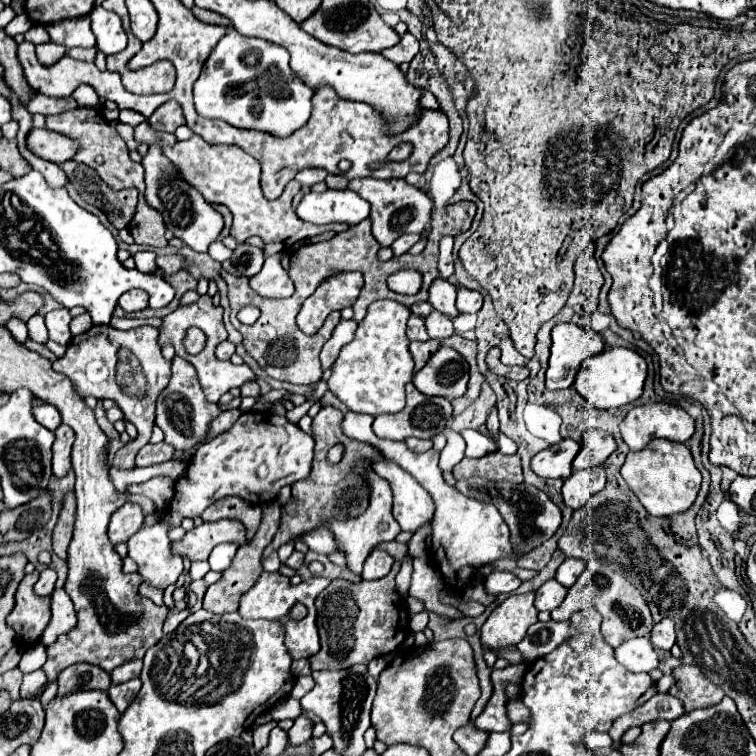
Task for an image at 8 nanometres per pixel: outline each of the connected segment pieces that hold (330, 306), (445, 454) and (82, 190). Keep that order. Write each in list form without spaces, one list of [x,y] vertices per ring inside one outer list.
[[[342,271],[326,277],[320,287],[304,301],[296,323],[304,333],[316,333],[332,311],[350,307],[358,297],[364,279],[356,271]]]
[[[446,429],[446,437],[448,437],[448,443],[440,453],[440,469],[452,471],[452,467],[464,459],[464,439],[460,433],[454,433],[450,429]]]
[[[64,161],[60,163],[60,169],[68,175],[70,183],[76,187],[80,197],[86,203],[102,209],[116,229],[128,227],[128,223],[134,217],[134,209],[138,201],[136,187],[130,187],[124,191],[112,191],[100,179],[100,175],[96,175],[96,171],[76,161]]]

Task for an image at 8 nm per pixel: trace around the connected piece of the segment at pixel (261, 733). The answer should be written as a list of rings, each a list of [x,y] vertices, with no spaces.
[[[268,721],[268,723],[258,725],[258,727],[254,729],[254,747],[256,747],[258,751],[268,743],[268,733],[270,733],[276,725],[278,725],[276,721]]]

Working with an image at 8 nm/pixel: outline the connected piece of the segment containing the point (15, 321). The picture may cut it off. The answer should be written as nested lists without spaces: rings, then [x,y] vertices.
[[[12,317],[12,319],[6,323],[6,327],[12,331],[12,335],[14,335],[16,339],[20,339],[20,343],[26,341],[26,335],[28,335],[26,321],[22,321],[20,317]]]

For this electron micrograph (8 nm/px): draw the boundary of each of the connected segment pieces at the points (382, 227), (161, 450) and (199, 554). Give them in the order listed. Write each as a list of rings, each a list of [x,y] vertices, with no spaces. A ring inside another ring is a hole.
[[[376,177],[352,179],[348,183],[348,189],[356,191],[360,197],[364,197],[372,205],[372,211],[370,211],[372,233],[382,247],[390,247],[404,233],[422,233],[426,225],[432,221],[430,195],[424,189],[408,185],[404,179],[384,179],[384,181]]]
[[[160,441],[154,445],[148,443],[136,455],[136,467],[148,467],[150,463],[156,463],[156,461],[170,461],[172,457],[174,457],[174,449],[166,441]]]
[[[220,519],[214,523],[203,523],[188,531],[182,541],[172,543],[172,553],[190,561],[208,559],[210,551],[220,543],[246,543],[246,527],[236,519]]]

